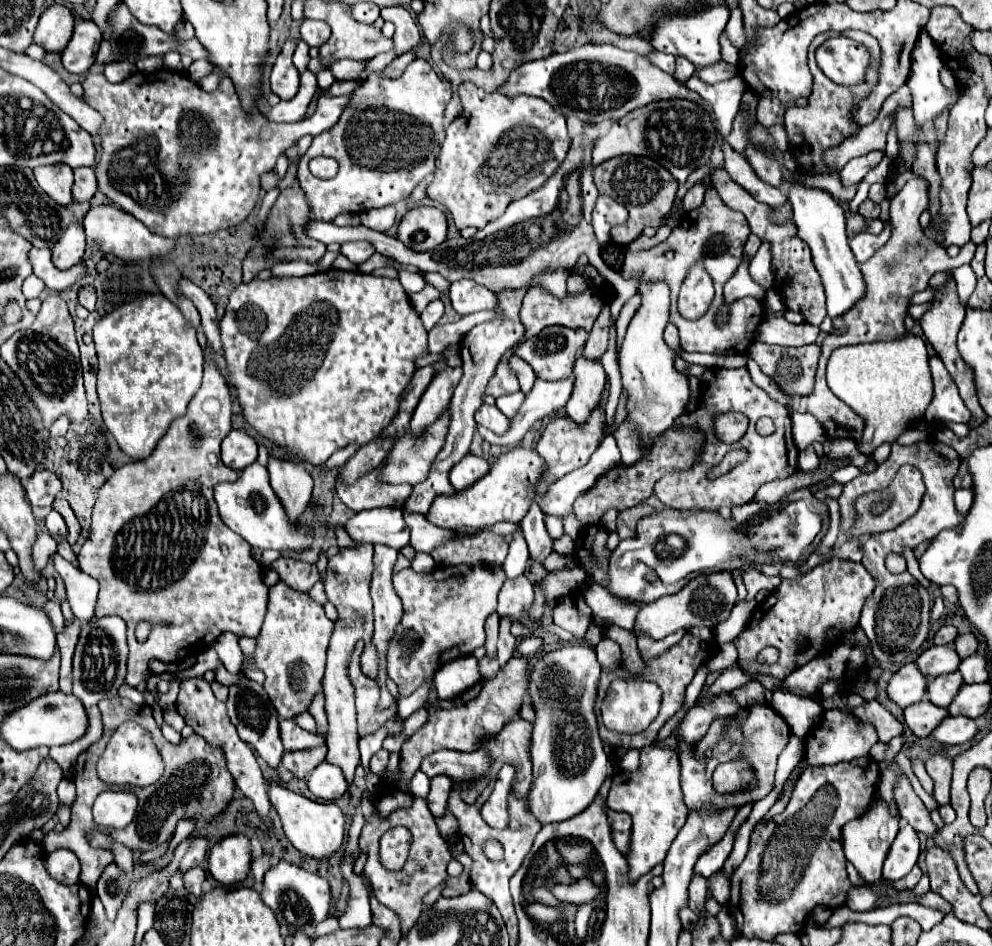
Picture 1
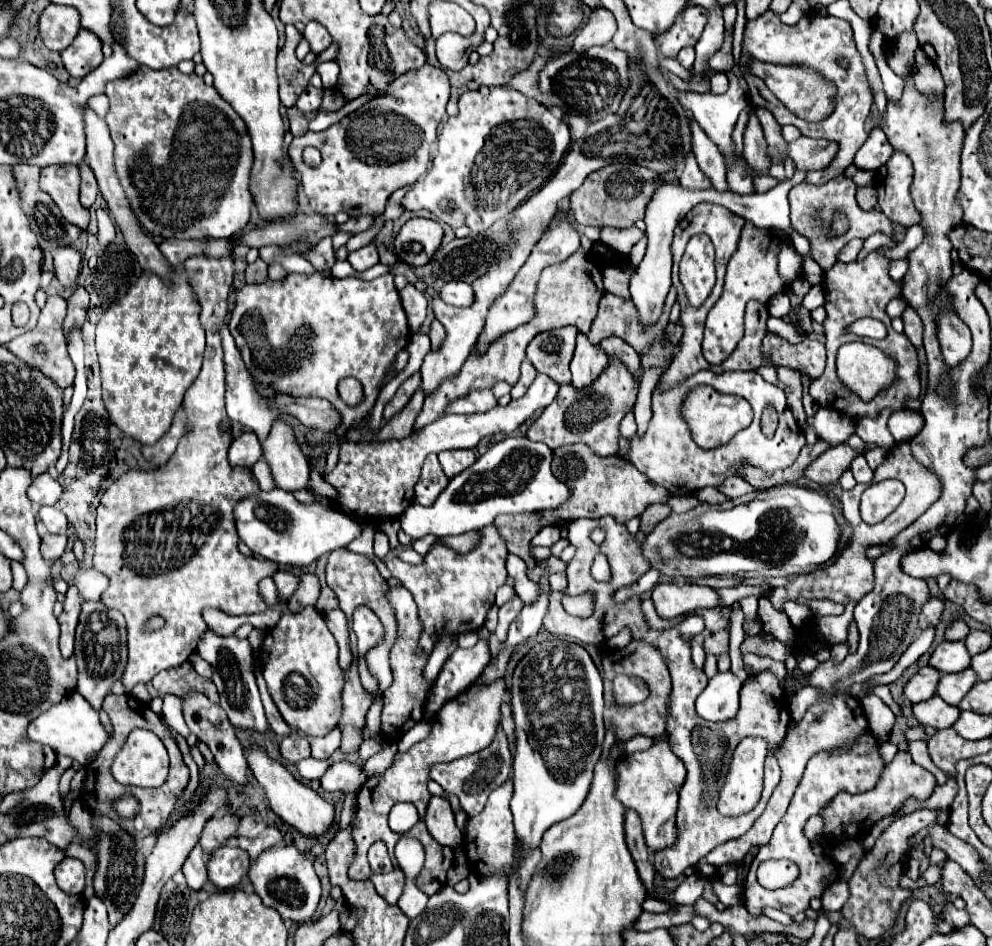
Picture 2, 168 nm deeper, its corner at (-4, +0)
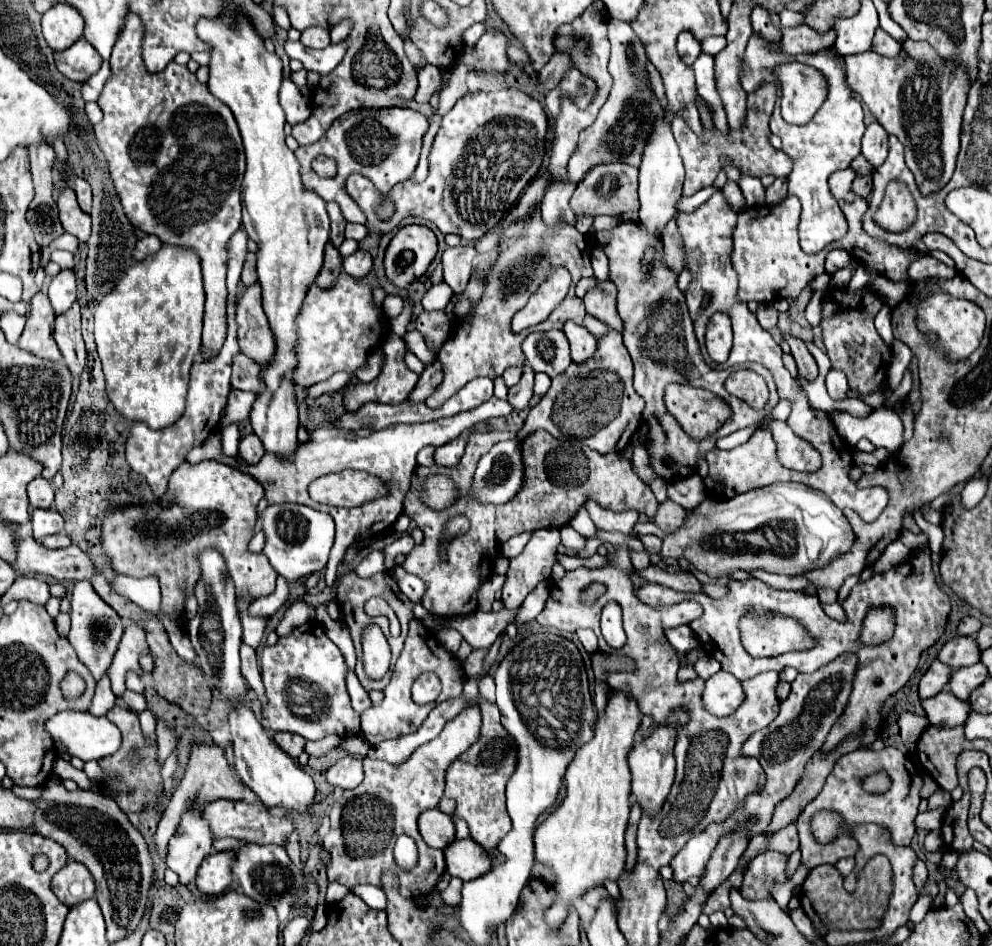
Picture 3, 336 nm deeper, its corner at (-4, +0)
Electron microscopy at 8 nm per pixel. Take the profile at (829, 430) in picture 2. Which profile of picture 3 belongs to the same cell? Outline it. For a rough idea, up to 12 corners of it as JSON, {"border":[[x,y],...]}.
{"border":[[879,407],[865,419],[845,411],[831,417],[849,446],[867,438],[893,455],[903,445],[903,423]]}

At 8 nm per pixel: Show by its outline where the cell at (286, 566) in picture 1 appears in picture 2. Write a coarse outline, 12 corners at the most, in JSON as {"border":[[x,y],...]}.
{"border":[[299,575],[299,587],[289,597],[289,609],[315,605],[321,591],[319,577]]}

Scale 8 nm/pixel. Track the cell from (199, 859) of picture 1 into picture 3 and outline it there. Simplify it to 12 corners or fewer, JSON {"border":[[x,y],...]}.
{"border":[[211,801],[213,837],[287,845],[293,821],[247,801]]}

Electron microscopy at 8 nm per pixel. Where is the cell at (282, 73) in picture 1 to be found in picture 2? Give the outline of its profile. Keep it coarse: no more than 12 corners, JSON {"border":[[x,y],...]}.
{"border":[[285,27],[285,47],[277,55],[279,97],[291,107],[309,85],[317,63],[295,57],[301,33]]}

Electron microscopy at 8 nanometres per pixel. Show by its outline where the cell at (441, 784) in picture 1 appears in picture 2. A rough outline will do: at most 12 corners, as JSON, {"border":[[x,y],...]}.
{"border":[[445,795],[431,797],[425,823],[441,845],[457,849],[463,833]]}

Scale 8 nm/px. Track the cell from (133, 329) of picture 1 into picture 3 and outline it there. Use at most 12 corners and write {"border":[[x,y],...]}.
{"border":[[163,243],[95,311],[107,395],[149,429],[185,413],[197,253]]}

